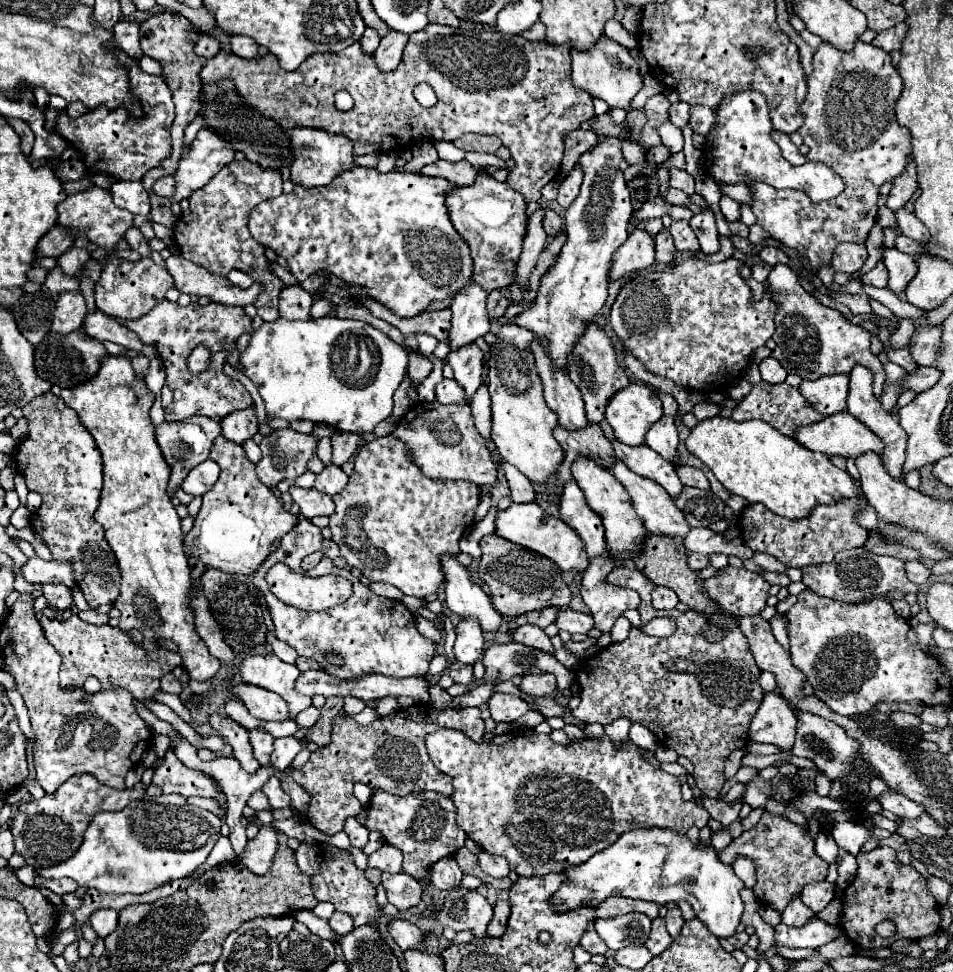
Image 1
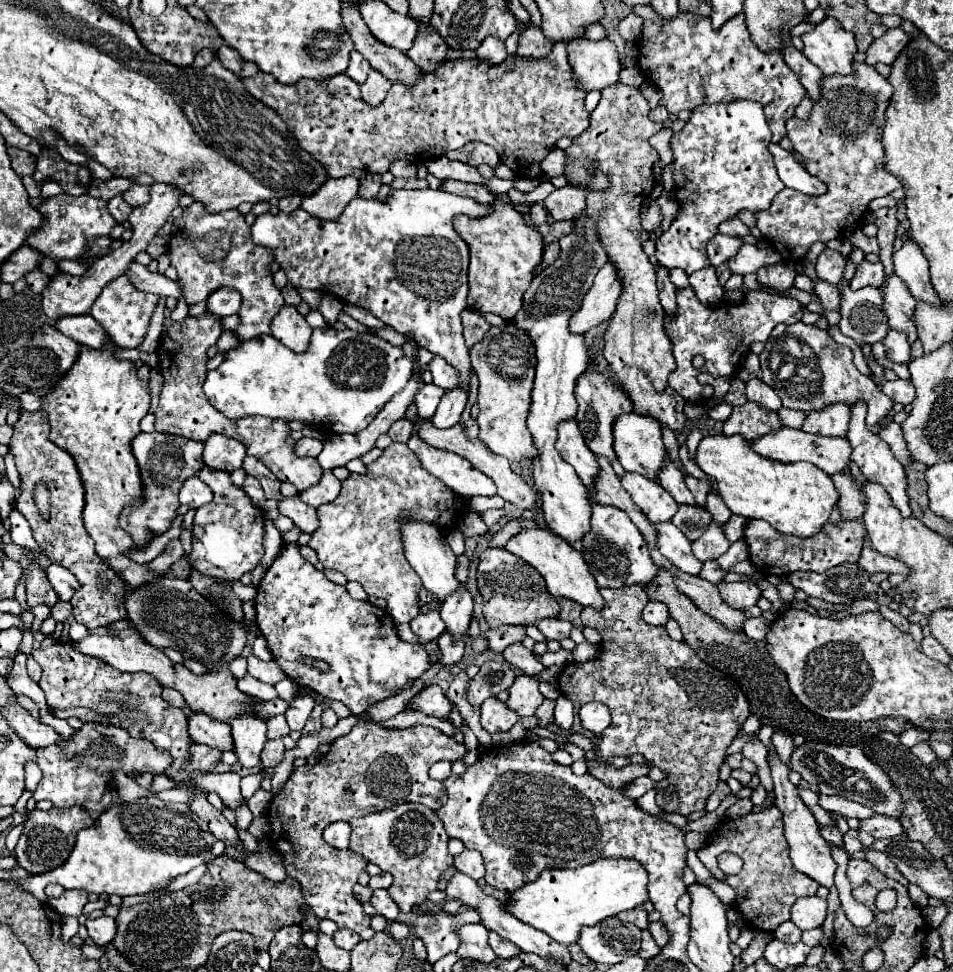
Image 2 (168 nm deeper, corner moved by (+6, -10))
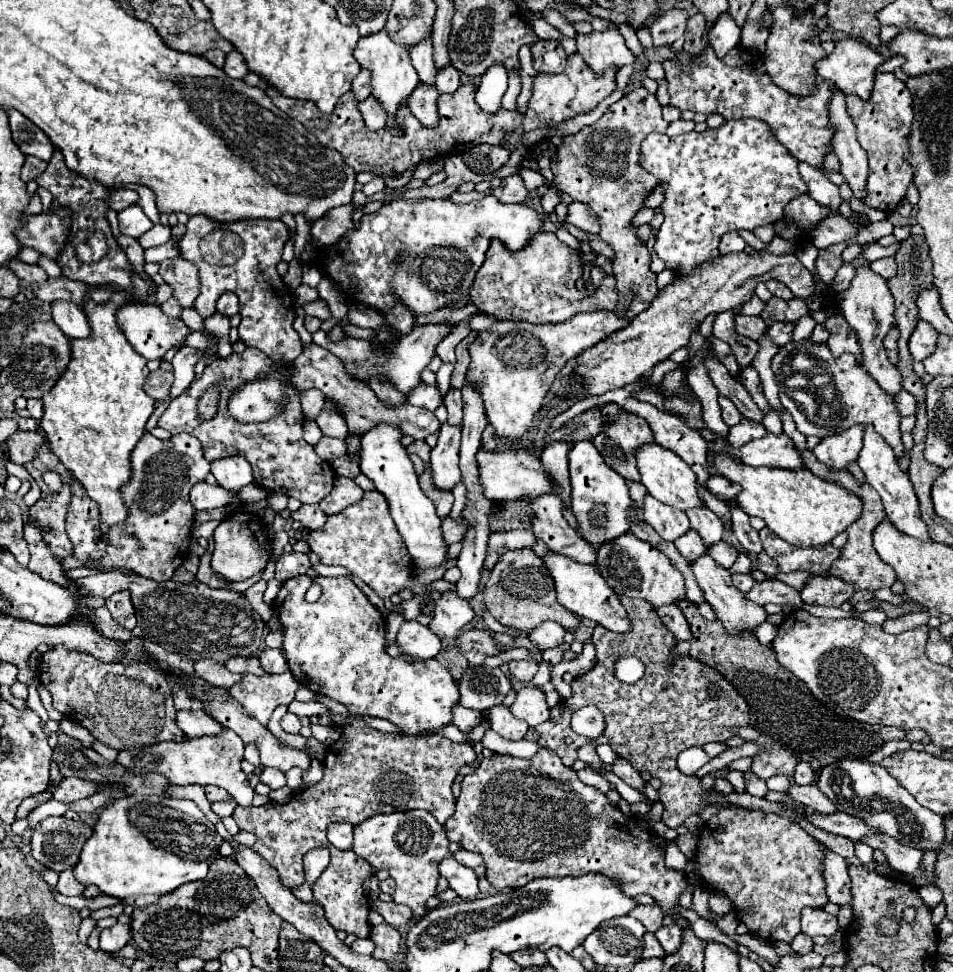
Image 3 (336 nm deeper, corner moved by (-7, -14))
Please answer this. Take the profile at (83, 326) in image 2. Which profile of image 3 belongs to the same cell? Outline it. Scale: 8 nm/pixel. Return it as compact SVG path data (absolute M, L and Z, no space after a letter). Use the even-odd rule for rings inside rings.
M54 302L52 318L68 338L88 338L92 332L84 310L74 302Z

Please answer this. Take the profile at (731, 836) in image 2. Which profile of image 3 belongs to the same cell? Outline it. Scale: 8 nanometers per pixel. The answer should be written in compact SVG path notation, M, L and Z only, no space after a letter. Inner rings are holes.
M732 806L710 818L698 834L696 862L702 878L716 890L724 892L734 908L740 922L744 922L752 934L774 944L790 942L800 932L800 910L806 906L822 908L828 902L826 884L820 872L820 852L814 838L804 832L798 824L778 814L766 814L760 810L746 810Z

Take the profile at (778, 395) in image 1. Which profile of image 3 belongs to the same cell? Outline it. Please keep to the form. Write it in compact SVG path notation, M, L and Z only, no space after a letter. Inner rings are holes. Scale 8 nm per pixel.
M742 418L740 424L736 424L736 426L730 428L730 432L728 432L728 442L730 442L732 446L740 448L740 446L744 446L746 442L756 440L756 438L762 438L762 436L766 436L766 434L768 434L768 430L764 428L764 424L756 424L756 422L750 422L750 420Z

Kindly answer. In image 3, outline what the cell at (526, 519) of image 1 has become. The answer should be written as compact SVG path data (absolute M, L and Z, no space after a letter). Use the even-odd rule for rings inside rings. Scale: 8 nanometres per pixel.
M552 550L544 556L544 562L546 562L546 568L556 582L556 598L566 610L570 610L572 614L590 618L590 620L594 620L594 622L598 622L604 628L614 630L614 632L626 632L628 630L628 626L630 626L628 614L626 614L624 606L620 604L618 596L614 594L614 590L600 576L596 566L574 562L572 558L566 558L566 556L552 552Z

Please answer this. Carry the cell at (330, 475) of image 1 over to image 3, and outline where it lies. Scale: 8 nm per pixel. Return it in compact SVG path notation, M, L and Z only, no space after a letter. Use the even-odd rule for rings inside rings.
M338 476L334 482L334 490L320 502L320 508L326 514L338 514L346 506L358 502L362 498L362 494L364 494L364 490L352 478Z

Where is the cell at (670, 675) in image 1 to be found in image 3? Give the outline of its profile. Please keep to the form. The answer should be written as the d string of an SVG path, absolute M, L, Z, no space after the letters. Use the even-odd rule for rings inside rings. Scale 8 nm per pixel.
M620 598L622 606L628 612L630 618L630 630L626 634L614 634L610 630L606 630L604 626L596 626L592 640L596 644L596 662L592 666L590 672L578 676L572 680L572 698L560 702L556 708L550 710L550 718L536 726L536 732L540 734L540 744L552 752L556 752L562 762L566 766L570 766L576 760L576 748L582 744L610 744L612 750L626 758L636 770L648 770L654 778L662 780L662 790L660 790L660 802L664 804L664 814L662 820L670 826L670 828L678 828L680 824L684 824L684 820L690 814L698 814L704 808L708 808L708 802L704 800L704 794L714 792L714 788L704 788L702 786L702 778L698 776L688 776L682 774L676 766L676 756L692 746L704 746L708 742L726 742L736 734L738 726L748 726L750 720L750 708L746 704L746 700L738 694L738 690L734 690L734 686L730 686L730 682L726 682L726 678L722 674L718 674L718 670L706 666L704 662L700 662L694 656L674 656L674 648L676 648L676 638L674 634L670 634L670 630L666 630L666 626L660 622L660 618L656 616L656 610L650 606L650 602L646 600L636 600L636 598ZM622 656L636 656L638 660L642 660L646 672L644 676L634 682L634 684L624 684L616 678L614 674L614 666L618 662L618 658ZM594 704L602 714L604 714L604 722L606 728L598 738L586 738L582 734L576 734L570 726L570 718L576 710ZM564 738L572 738L572 744L566 744Z

